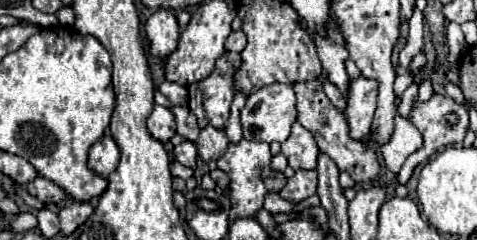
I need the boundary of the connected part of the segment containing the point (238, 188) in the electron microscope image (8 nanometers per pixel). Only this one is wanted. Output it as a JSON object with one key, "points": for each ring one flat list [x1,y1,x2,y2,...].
{"points":[[240,140,238,144,228,144,226,152,216,160,218,168,224,170,230,176,230,200,232,200,232,210,230,210,230,220,236,218,254,218,258,208,264,204,266,192,274,190,280,192,280,188,286,184,286,178,282,174,276,174,270,170,270,146,268,142,250,142,250,140]]}

